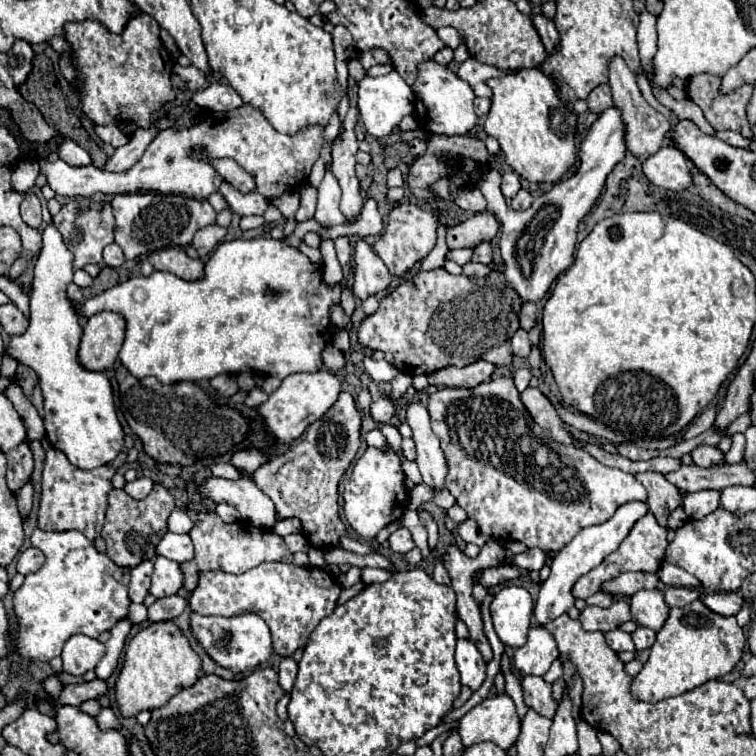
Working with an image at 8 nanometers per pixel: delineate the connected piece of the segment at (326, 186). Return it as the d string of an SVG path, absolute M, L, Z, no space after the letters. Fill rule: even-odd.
M326 170L326 176L322 184L318 186L318 208L316 208L316 220L324 226L334 226L334 224L346 224L346 216L340 212L340 186L338 180L330 170Z

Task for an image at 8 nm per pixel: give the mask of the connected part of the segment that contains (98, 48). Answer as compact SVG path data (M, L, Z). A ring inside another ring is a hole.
M144 12L136 14L126 22L122 34L112 34L94 20L72 22L64 30L64 36L72 42L72 50L62 56L60 68L66 80L80 78L80 106L94 124L116 124L130 136L136 128L150 126L154 110L174 100L170 84L174 60L162 46L160 26L152 16Z

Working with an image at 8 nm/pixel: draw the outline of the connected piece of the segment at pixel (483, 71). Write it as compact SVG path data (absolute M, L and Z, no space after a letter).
M468 58L466 62L460 64L460 70L456 72L458 78L462 78L464 82L468 82L474 90L476 96L482 96L482 98L490 98L492 96L492 90L486 86L486 80L488 78L494 78L494 76L500 76L504 74L506 70L498 70L494 66L488 66L488 64L482 64L474 58Z

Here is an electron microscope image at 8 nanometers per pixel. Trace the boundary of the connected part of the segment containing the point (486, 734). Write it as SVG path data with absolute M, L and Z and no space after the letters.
M508 694L488 696L460 720L458 734L464 746L488 740L508 750L520 734L520 720L512 698Z

